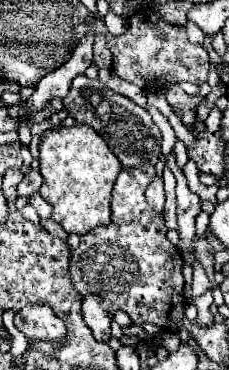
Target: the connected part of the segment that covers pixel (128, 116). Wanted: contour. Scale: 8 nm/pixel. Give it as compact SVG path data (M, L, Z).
M76 76L68 96L64 98L64 106L70 116L76 118L78 124L92 126L110 146L110 150L118 156L124 168L138 164L156 164L162 148L162 134L158 126L152 122L150 114L136 106L132 100L106 90L100 80L90 80L86 76Z

